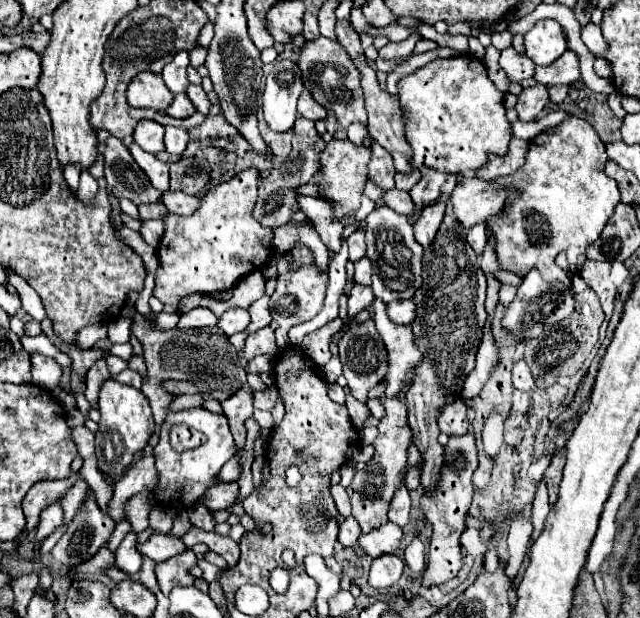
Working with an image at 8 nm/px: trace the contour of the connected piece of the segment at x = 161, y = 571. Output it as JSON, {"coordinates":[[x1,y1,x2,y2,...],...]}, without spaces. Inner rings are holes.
{"coordinates":[[191,549,155,565,157,583,163,591,163,595,169,595,175,585,193,585,195,577,191,569,197,565,197,557]]}

